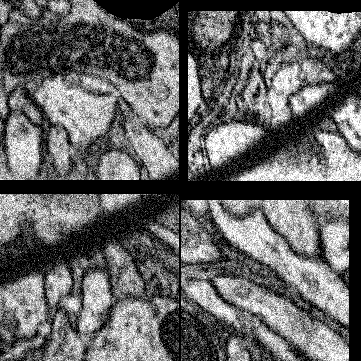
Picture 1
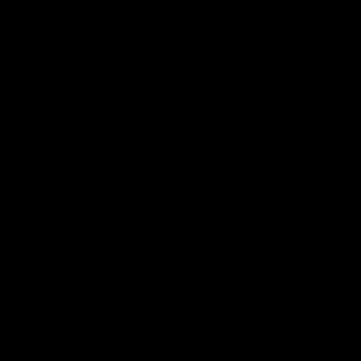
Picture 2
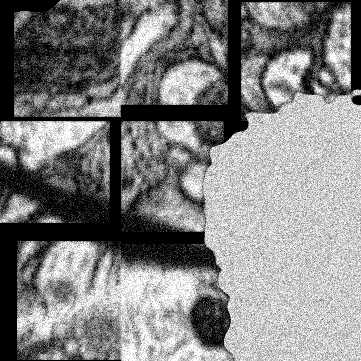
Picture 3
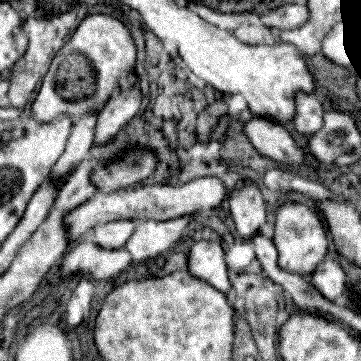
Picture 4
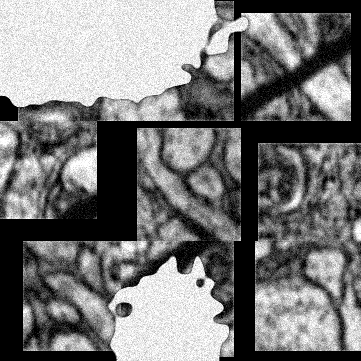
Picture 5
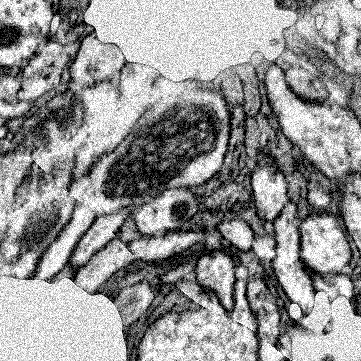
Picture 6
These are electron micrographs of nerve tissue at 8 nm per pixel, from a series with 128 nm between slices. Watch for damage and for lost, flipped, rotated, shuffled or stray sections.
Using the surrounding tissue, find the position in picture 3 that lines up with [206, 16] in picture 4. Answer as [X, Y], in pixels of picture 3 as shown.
[111, 80]

